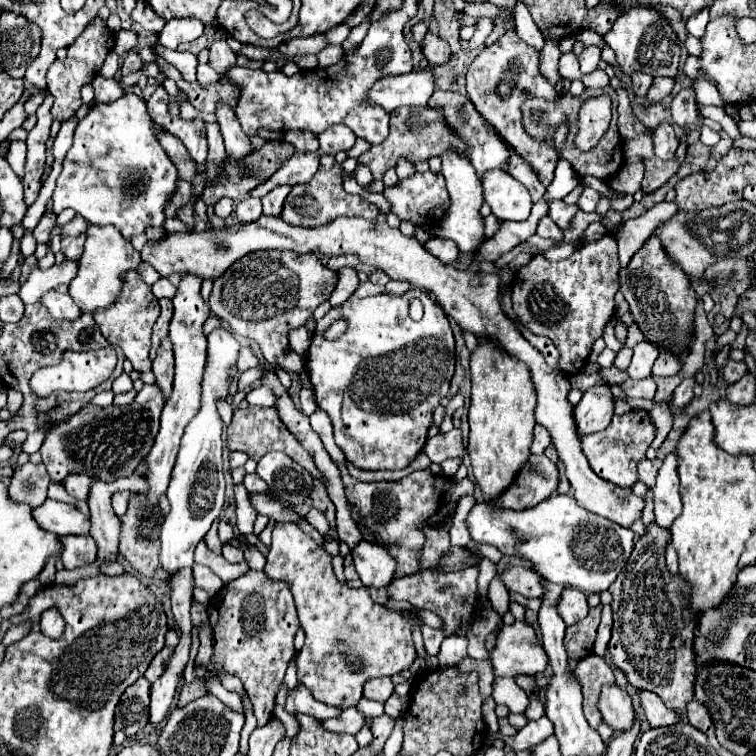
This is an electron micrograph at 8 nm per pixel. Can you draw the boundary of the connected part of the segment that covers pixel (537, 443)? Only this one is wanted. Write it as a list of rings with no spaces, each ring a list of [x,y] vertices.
[[[536,425],[534,427],[534,441],[532,441],[532,453],[534,455],[540,455],[540,453],[544,453],[544,449],[548,447],[548,445],[552,445],[552,437],[550,437],[550,433],[542,427],[542,425]]]

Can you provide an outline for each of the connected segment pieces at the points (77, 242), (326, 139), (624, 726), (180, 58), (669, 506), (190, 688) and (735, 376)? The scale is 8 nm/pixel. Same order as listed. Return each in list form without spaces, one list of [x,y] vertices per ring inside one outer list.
[[[84,235],[80,237],[62,237],[62,253],[68,257],[68,259],[78,259],[80,253],[82,253],[82,247],[84,247]]]
[[[332,125],[324,133],[320,133],[318,139],[322,153],[336,155],[338,151],[350,151],[356,141],[356,135],[346,125]]]
[[[612,685],[604,687],[600,695],[600,713],[604,723],[614,729],[614,733],[624,733],[634,725],[634,709],[626,689]]]
[[[155,43],[156,53],[160,57],[164,57],[170,65],[174,65],[182,77],[190,83],[196,81],[196,65],[198,65],[198,57],[192,55],[192,53],[180,53],[180,51],[170,51],[170,49],[164,49],[162,45]]]
[[[668,453],[664,465],[658,471],[654,485],[654,521],[660,527],[670,529],[672,521],[682,511],[680,501],[680,479],[678,479],[678,457],[676,453]]]
[[[194,677],[192,683],[188,683],[188,685],[182,687],[182,693],[180,693],[180,701],[178,701],[178,705],[182,707],[182,705],[186,705],[188,701],[194,701],[194,699],[204,697],[204,695],[208,695],[208,693],[210,693],[210,691],[208,691],[208,687],[206,687],[206,681]]]
[[[728,359],[724,371],[722,371],[722,377],[728,385],[736,383],[744,373],[748,373],[748,365],[744,361],[734,361],[734,359]]]

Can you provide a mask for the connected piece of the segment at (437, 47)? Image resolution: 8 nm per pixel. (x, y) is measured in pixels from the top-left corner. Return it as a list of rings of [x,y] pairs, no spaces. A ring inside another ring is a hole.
[[[428,31],[426,39],[424,39],[424,55],[430,61],[430,65],[446,65],[452,57],[452,51],[444,39],[440,39],[432,31]]]

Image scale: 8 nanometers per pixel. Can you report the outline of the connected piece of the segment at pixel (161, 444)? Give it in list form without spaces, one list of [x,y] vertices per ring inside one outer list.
[[[184,275],[178,287],[174,303],[174,317],[170,323],[170,341],[176,357],[176,377],[174,377],[174,393],[164,405],[162,419],[160,419],[160,431],[156,435],[154,447],[148,461],[148,477],[142,477],[148,483],[148,491],[142,493],[146,497],[146,511],[148,515],[142,517],[138,533],[144,539],[158,539],[160,535],[160,517],[154,511],[158,507],[160,497],[164,495],[164,489],[168,489],[168,477],[172,473],[172,461],[176,461],[176,449],[180,449],[180,437],[184,435],[184,425],[192,421],[192,417],[200,411],[200,381],[204,375],[204,363],[206,363],[206,335],[202,333],[202,325],[210,315],[208,305],[200,297],[200,279],[196,275]]]

